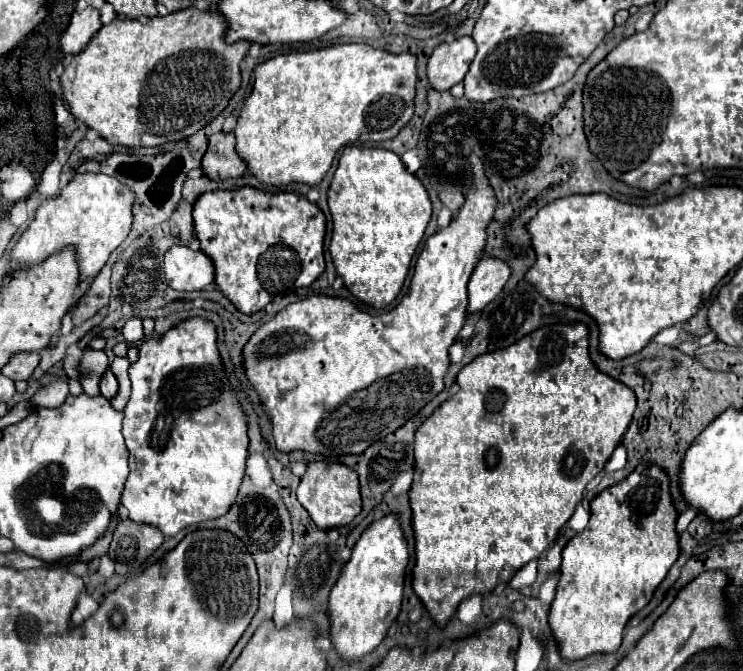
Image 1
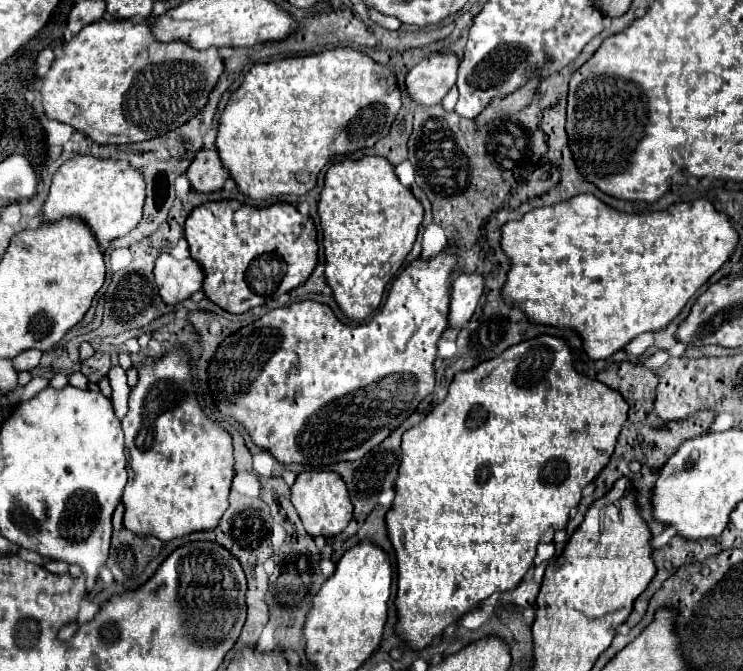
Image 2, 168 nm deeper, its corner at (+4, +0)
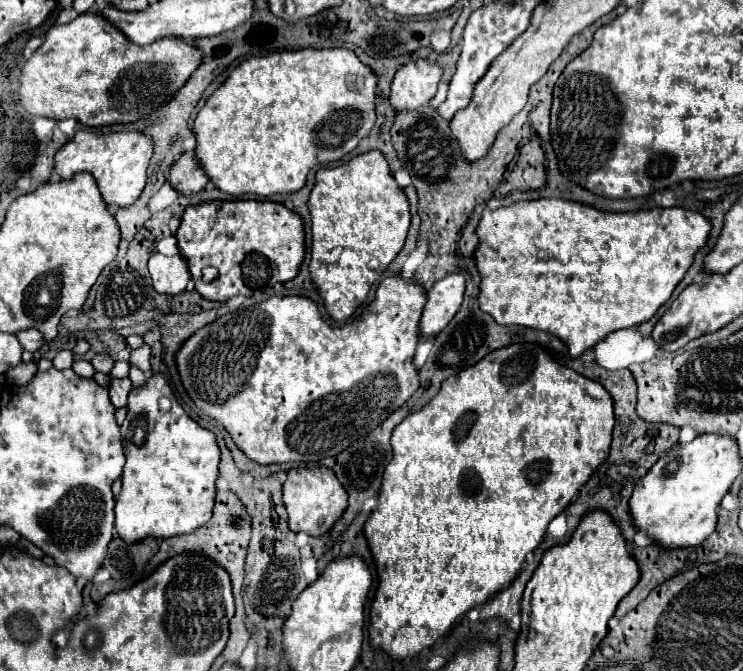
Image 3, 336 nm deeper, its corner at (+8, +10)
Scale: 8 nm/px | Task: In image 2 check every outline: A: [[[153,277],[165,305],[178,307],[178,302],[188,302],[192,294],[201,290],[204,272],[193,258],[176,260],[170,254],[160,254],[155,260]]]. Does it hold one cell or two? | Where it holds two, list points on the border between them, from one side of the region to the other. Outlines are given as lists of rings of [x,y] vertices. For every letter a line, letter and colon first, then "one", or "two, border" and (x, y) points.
A: one

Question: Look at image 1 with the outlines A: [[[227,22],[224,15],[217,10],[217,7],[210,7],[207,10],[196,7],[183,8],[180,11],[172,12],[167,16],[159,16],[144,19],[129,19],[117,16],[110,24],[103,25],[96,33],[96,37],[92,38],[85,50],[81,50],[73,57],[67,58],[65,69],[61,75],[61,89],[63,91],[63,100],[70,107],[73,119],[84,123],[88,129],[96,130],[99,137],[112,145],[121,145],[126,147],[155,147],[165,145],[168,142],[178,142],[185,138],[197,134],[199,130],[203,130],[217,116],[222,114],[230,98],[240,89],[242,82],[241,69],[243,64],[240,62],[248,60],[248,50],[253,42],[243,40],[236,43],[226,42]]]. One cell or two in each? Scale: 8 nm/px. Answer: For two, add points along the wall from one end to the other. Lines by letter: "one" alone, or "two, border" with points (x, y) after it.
A: one

